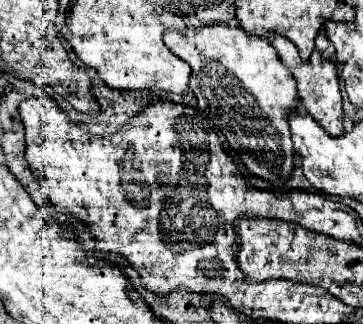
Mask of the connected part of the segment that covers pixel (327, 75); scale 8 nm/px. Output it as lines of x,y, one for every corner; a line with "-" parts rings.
270,34
268,36
268,42
276,48
276,54
278,58
290,68
292,76
296,78
298,82
298,92
300,92
300,98
302,98
302,104
306,108
306,112
330,134
330,136
340,136
344,134
344,128
342,128
342,118
344,118
344,112
342,112
342,94
340,94
340,82
338,82
338,70
336,66
322,58
320,52
314,52
310,62
302,62
302,58
298,56
298,48
284,40
284,36
276,36
276,34

